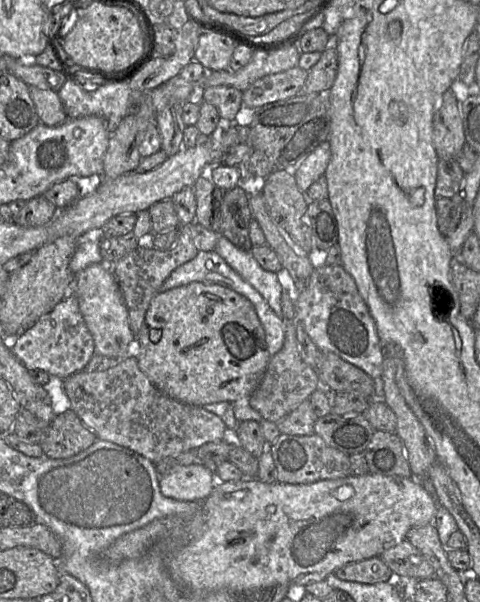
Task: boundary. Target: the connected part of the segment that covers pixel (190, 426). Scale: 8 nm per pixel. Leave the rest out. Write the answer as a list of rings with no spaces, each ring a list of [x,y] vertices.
[[[134,350],[134,354],[130,354],[126,356],[125,358],[120,360],[118,364],[110,367],[106,371],[85,372],[82,370],[62,379],[63,379],[63,388],[71,402],[71,410],[73,410],[77,414],[77,416],[81,419],[83,425],[97,436],[97,439],[113,442],[120,446],[129,448],[141,454],[142,456],[146,457],[154,464],[161,461],[164,458],[167,458],[170,456],[176,456],[180,453],[187,452],[191,449],[198,449],[199,447],[201,447],[202,445],[206,443],[223,440],[224,431],[227,428],[223,420],[216,414],[205,410],[203,407],[198,407],[198,406],[182,403],[173,398],[170,398],[169,396],[167,396],[166,394],[158,390],[149,381],[147,376],[140,370],[136,357],[135,357],[135,350]]]

